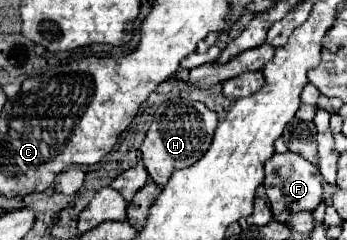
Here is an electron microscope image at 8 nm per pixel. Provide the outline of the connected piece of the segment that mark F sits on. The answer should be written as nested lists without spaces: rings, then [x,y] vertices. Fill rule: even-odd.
[[[293,152],[273,154],[273,158],[265,162],[265,182],[263,184],[267,190],[273,218],[277,222],[287,222],[287,218],[299,210],[313,212],[323,202],[323,178],[317,166]]]

